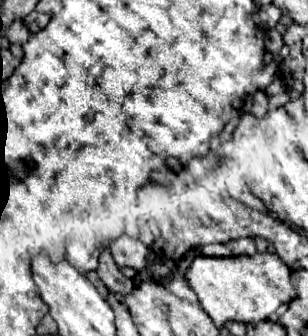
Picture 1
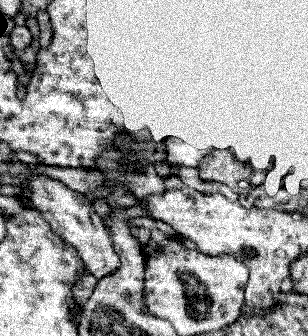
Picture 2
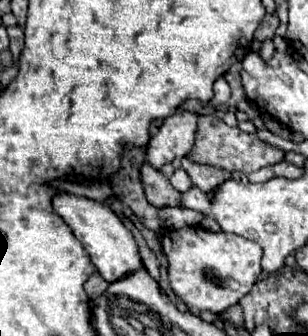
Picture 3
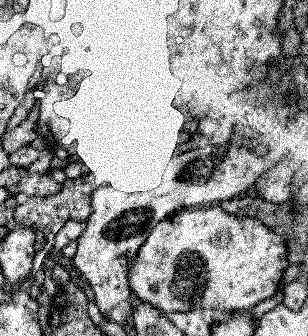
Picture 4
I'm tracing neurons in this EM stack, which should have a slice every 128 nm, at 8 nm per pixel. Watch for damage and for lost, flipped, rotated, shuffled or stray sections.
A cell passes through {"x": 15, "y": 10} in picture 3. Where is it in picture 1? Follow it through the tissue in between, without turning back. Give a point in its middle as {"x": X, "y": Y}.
{"x": 35, "y": 22}

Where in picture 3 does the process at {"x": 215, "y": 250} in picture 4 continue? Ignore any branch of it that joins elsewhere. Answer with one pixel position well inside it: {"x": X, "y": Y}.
{"x": 210, "y": 272}

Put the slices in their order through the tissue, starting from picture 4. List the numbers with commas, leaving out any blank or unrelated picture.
4, 2, 3, 1

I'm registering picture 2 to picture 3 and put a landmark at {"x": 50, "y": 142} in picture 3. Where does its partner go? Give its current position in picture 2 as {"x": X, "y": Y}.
{"x": 52, "y": 145}

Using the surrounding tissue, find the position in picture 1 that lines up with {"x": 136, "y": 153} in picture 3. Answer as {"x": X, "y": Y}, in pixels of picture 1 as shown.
{"x": 128, "y": 198}

